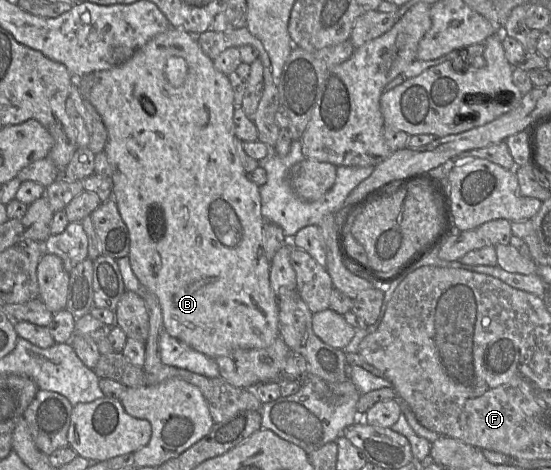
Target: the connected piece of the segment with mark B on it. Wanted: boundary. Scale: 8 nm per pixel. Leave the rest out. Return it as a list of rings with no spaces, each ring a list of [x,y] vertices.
[[[170,26],[140,47],[122,64],[107,70],[74,77],[81,98],[94,119],[99,120],[107,134],[105,153],[112,167],[112,197],[128,228],[130,250],[128,258],[133,273],[141,286],[155,294],[159,300],[164,330],[194,350],[216,359],[239,349],[263,349],[279,335],[278,301],[270,285],[270,261],[263,248],[263,226],[259,187],[248,180],[234,144],[233,90],[228,76],[218,71],[213,59],[200,48],[196,36]]]

